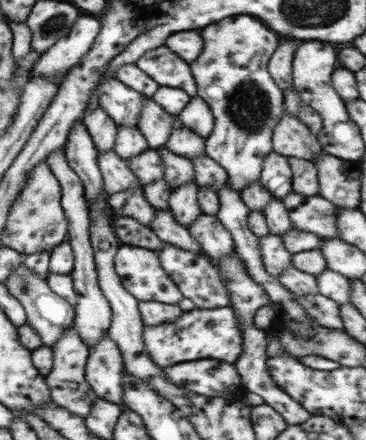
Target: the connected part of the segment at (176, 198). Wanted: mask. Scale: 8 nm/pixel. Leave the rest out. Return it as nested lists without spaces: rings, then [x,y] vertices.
[[[188,182],[184,186],[172,188],[172,194],[168,198],[168,205],[170,205],[174,220],[186,228],[190,223],[198,220],[198,216],[202,216],[202,210],[198,205],[198,190],[196,184]]]

